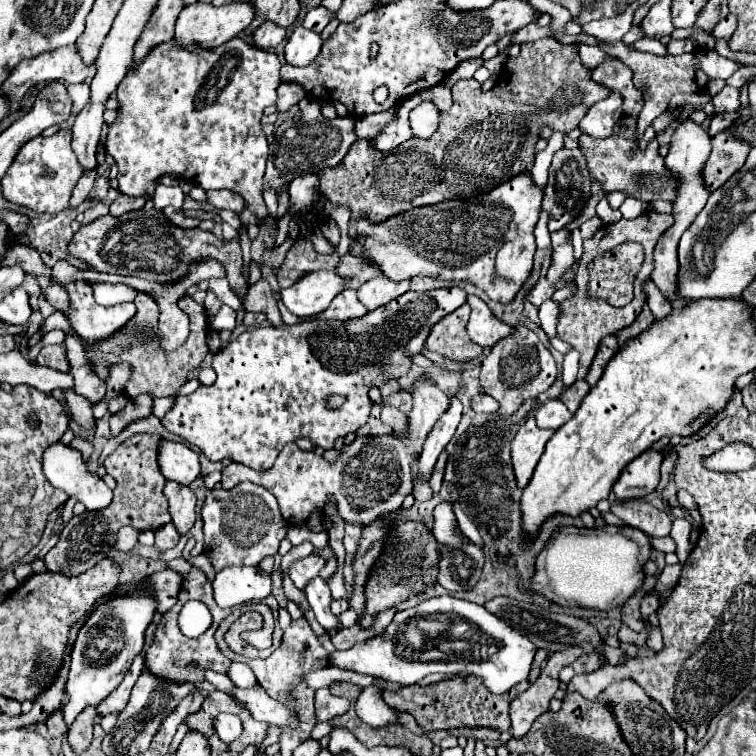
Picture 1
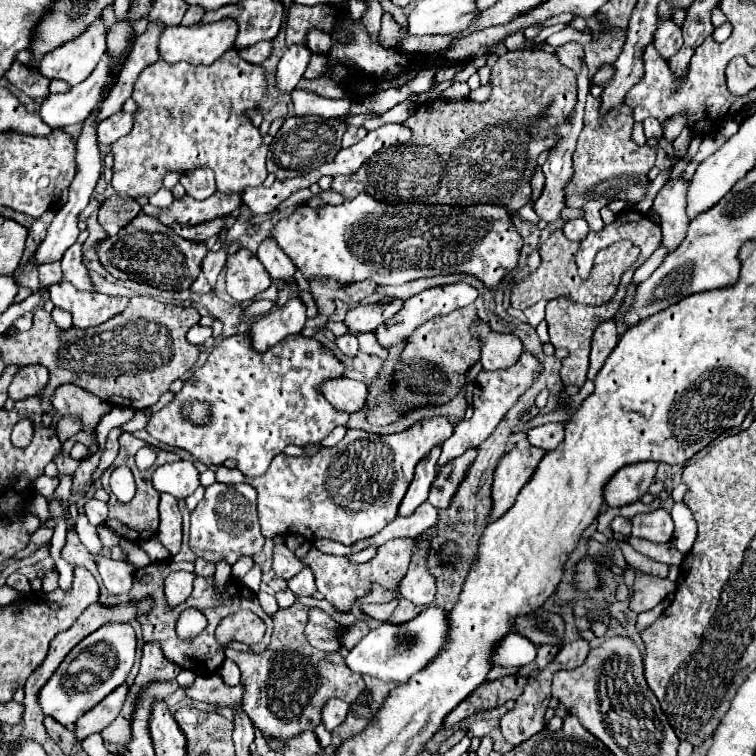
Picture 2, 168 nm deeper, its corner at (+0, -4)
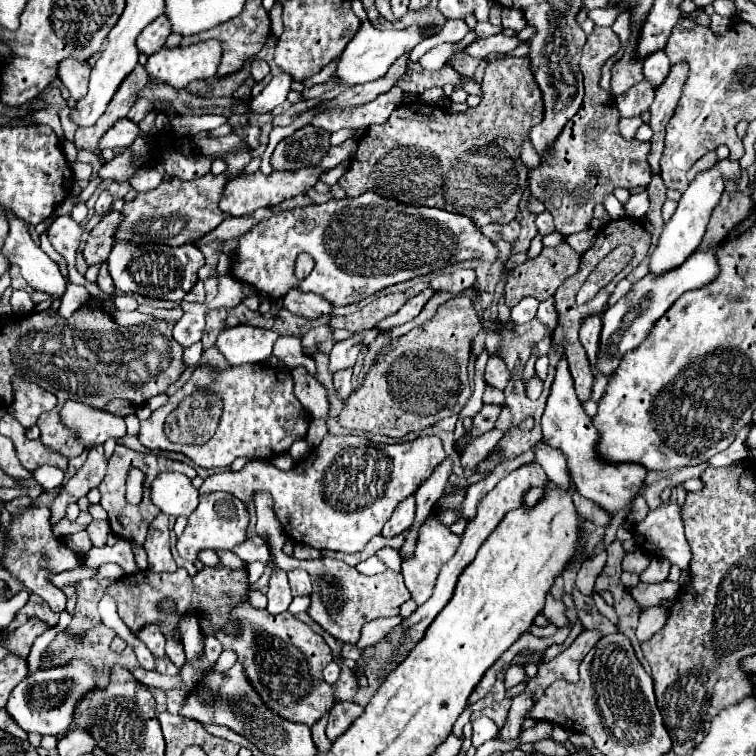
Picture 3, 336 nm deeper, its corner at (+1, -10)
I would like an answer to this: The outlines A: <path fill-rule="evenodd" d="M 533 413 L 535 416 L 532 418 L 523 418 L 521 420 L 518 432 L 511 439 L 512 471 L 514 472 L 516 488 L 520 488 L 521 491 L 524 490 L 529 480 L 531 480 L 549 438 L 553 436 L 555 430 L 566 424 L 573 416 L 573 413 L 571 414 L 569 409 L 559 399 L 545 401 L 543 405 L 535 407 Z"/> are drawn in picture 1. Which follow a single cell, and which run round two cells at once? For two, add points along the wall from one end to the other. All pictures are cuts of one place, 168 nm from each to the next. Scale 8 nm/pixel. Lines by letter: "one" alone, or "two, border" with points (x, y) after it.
A: two, border (532, 417), (537, 426), (550, 428), (553, 431)

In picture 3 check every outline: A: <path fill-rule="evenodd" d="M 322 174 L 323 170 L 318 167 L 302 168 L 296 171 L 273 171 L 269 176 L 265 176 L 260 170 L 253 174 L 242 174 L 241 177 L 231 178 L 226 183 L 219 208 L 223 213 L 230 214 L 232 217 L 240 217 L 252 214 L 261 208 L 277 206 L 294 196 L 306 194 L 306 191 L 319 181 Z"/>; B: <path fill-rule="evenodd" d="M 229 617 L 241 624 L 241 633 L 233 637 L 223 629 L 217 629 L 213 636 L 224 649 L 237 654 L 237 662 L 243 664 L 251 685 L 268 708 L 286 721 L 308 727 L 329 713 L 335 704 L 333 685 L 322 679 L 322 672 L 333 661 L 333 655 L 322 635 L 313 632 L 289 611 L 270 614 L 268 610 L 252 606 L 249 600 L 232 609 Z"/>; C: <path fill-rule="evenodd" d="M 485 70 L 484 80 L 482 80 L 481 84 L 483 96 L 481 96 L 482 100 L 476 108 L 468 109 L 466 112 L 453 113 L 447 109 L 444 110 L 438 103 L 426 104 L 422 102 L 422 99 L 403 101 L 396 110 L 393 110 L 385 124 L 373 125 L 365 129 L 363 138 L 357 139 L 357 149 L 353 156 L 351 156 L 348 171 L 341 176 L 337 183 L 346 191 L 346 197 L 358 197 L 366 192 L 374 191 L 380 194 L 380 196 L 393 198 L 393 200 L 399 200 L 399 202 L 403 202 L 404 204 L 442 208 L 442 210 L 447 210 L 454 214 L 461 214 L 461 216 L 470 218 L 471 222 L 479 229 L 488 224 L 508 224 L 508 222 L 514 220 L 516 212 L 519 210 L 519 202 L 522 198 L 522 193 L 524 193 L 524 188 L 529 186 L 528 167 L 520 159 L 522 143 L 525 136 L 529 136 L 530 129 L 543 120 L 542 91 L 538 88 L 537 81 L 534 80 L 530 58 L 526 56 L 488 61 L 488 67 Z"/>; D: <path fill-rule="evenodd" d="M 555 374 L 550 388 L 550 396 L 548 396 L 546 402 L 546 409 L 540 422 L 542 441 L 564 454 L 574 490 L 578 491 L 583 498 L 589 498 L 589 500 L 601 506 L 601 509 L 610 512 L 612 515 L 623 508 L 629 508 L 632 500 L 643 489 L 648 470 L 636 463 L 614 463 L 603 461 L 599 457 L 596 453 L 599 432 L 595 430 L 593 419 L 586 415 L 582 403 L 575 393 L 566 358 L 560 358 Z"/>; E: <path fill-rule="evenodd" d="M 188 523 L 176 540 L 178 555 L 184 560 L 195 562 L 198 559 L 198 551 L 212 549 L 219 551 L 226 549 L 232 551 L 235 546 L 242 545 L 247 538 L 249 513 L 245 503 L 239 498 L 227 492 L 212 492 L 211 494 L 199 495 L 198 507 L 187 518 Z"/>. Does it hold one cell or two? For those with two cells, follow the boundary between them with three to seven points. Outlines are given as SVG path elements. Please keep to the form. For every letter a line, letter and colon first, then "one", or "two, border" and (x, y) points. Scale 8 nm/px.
A: one
B: one
C: one
D: one
E: one

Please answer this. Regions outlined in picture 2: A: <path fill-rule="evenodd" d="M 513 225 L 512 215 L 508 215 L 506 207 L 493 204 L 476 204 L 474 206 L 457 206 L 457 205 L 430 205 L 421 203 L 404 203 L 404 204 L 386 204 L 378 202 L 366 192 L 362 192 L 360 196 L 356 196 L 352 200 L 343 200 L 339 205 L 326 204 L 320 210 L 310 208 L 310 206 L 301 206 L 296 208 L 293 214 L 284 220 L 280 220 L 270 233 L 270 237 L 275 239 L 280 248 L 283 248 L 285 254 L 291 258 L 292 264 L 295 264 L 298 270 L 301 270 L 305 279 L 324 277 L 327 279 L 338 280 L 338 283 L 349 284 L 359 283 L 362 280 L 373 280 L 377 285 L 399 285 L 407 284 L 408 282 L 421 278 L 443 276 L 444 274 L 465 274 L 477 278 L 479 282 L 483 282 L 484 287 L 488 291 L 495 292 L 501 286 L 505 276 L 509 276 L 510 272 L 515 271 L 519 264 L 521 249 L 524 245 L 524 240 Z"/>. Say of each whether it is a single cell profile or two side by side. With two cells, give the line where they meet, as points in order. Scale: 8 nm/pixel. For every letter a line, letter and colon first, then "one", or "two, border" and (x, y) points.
A: one

